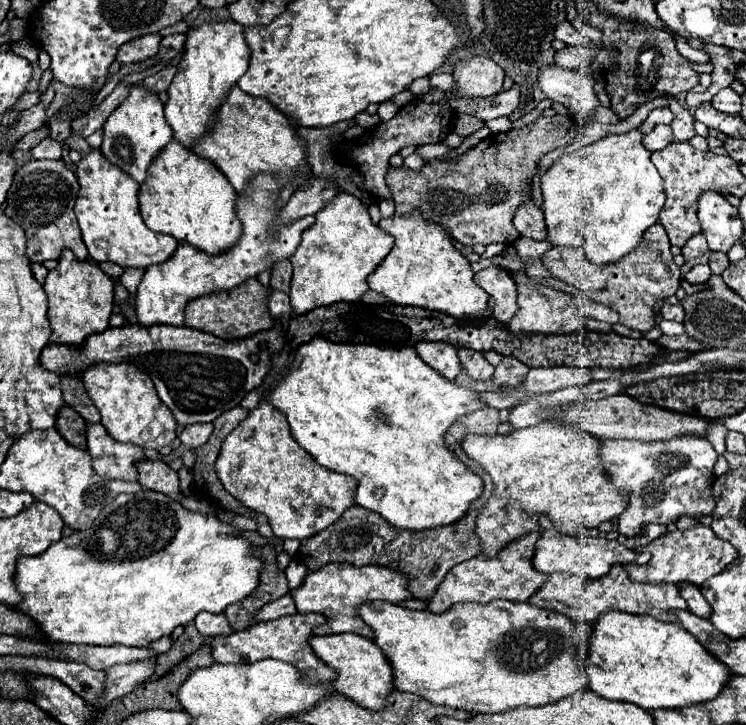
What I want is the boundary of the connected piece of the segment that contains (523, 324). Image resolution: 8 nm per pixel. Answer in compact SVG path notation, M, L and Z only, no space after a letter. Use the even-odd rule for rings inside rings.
M512 274L518 286L518 312L508 324L510 332L516 334L572 334L578 332L582 324L582 312L572 304L572 296L558 292L550 286L534 284L524 276Z

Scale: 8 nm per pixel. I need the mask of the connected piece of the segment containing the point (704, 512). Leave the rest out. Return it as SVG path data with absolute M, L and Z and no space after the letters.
M682 436L664 442L602 440L602 458L612 484L630 494L628 508L618 518L622 536L632 538L646 524L674 524L680 516L710 516L716 508L712 482L718 454L704 438Z

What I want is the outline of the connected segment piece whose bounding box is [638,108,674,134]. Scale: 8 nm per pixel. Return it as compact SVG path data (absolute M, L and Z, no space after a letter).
M656 108L656 110L652 110L650 112L650 116L642 122L642 126L638 128L642 134L648 134L648 132L652 132L652 128L656 126L656 124L670 124L672 122L672 112L670 112L670 108Z

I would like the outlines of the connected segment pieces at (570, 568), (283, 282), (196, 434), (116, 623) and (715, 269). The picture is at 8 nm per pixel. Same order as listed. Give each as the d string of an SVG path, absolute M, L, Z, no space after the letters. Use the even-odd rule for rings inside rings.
M542 518L540 522L544 526L540 540L536 542L536 552L532 558L532 564L536 570L544 572L544 574L552 574L552 572L562 572L562 574L576 574L576 576L584 576L584 578L602 578L610 572L610 568L618 562L632 562L632 552L618 544L616 540L608 540L608 538L590 538L590 536L566 536L556 532L554 526L550 526L550 522L546 518Z
M280 260L272 268L272 278L270 278L270 288L272 290L290 290L290 278L292 278L292 264L290 260Z
M192 424L182 430L180 440L188 448L198 448L208 440L210 434L212 434L212 424Z
M140 490L136 494L120 494L88 530L54 542L40 556L22 556L18 560L16 586L24 594L18 608L36 620L40 632L52 642L146 646L152 640L170 636L176 626L186 626L198 612L220 614L226 606L250 596L260 582L264 562L254 552L254 544L240 538L240 532L240 528L216 516L186 510L162 492Z
M710 252L710 262L708 262L712 274L722 274L728 266L730 266L730 260L724 252Z

